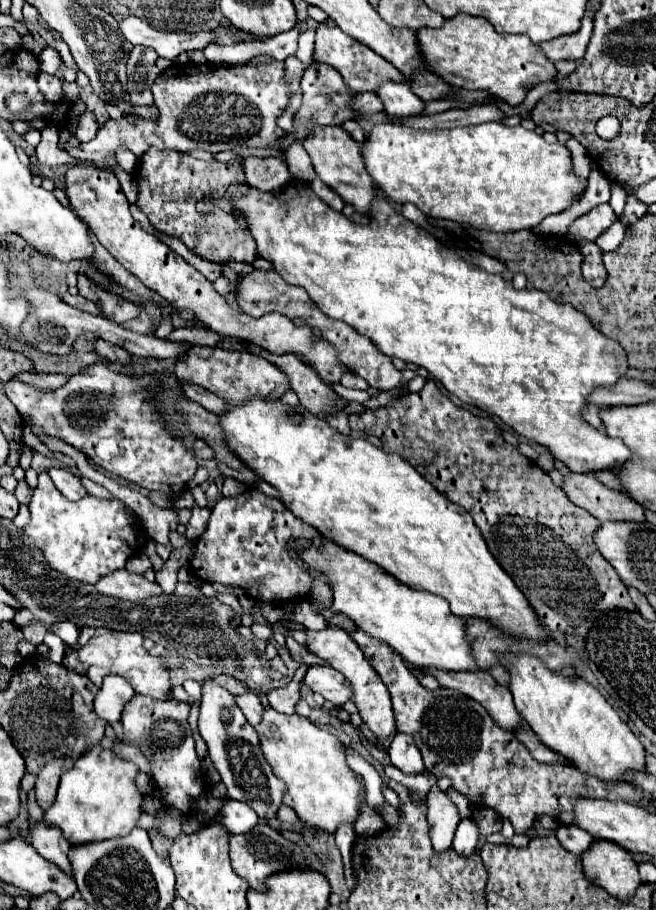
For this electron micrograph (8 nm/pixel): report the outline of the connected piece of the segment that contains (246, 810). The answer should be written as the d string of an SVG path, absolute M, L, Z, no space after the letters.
M225 799L221 807L221 823L229 829L229 833L247 833L259 821L257 813L241 801Z

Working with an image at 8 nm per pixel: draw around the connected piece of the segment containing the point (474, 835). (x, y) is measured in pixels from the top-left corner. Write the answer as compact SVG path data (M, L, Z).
M461 819L457 833L455 833L455 841L453 841L453 849L461 855L471 855L475 851L479 839L479 827L475 819Z

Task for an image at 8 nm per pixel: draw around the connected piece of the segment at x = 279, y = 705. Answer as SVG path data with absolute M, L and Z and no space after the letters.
M302 665L297 669L293 681L285 687L279 687L277 689L271 689L267 691L267 699L269 699L269 705L279 711L279 713L285 713L285 715L293 715L295 713L295 705L300 699L300 683L307 672L308 666Z

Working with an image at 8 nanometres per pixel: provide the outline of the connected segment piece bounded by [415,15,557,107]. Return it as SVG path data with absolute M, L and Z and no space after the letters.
M455 15L447 19L445 25L437 29L417 29L415 35L419 37L419 51L423 53L423 61L427 61L427 69L445 79L451 87L487 91L507 101L511 107L517 107L525 99L531 85L553 81L557 73L555 65L529 37L501 35L487 19Z

